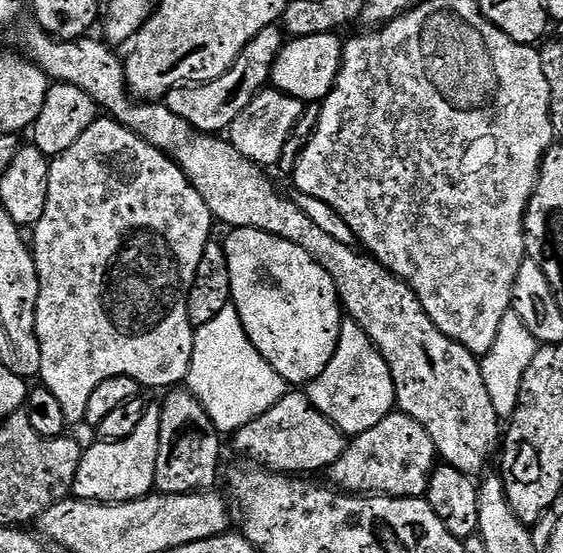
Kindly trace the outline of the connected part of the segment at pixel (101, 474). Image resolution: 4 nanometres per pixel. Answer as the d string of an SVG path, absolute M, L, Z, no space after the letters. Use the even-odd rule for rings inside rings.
M146 407L143 422L135 426L131 438L96 442L81 453L79 474L75 474L72 495L79 500L94 500L96 504L131 502L154 491L155 462L159 458L159 424L161 409Z

